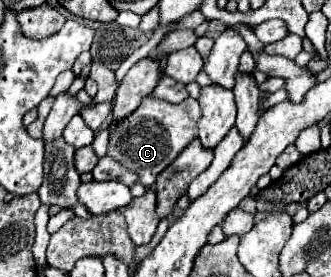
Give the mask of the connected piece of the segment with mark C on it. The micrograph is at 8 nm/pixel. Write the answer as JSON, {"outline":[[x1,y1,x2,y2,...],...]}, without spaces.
{"outline":[[146,96,140,102,138,110,130,114,130,118,124,118,122,122,112,122,108,126,108,156,128,170,134,170,144,186,152,186,156,182,156,176,182,152,184,146,188,146,198,136,198,118,200,106,194,98,186,98,186,102,180,104,170,104,160,98]]}

